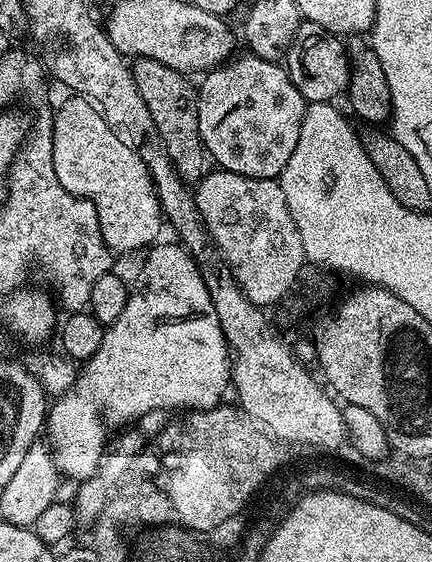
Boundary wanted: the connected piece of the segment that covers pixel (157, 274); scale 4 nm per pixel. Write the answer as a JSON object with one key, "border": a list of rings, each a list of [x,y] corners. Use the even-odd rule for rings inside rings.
{"border":[[[158,242],[144,252],[141,273],[137,280],[132,280],[123,313],[119,313],[119,317],[106,326],[103,345],[99,345],[99,349],[95,349],[93,356],[84,364],[85,371],[83,367],[73,381],[73,388],[64,395],[56,396],[48,408],[47,443],[62,476],[84,481],[97,472],[111,439],[109,427],[121,429],[136,424],[133,423],[136,419],[152,411],[169,411],[172,407],[207,410],[220,404],[223,399],[221,394],[230,390],[231,352],[219,325],[215,305],[211,305],[211,293],[207,293],[207,285],[203,285],[203,277],[192,255],[180,242],[172,242]]]}

